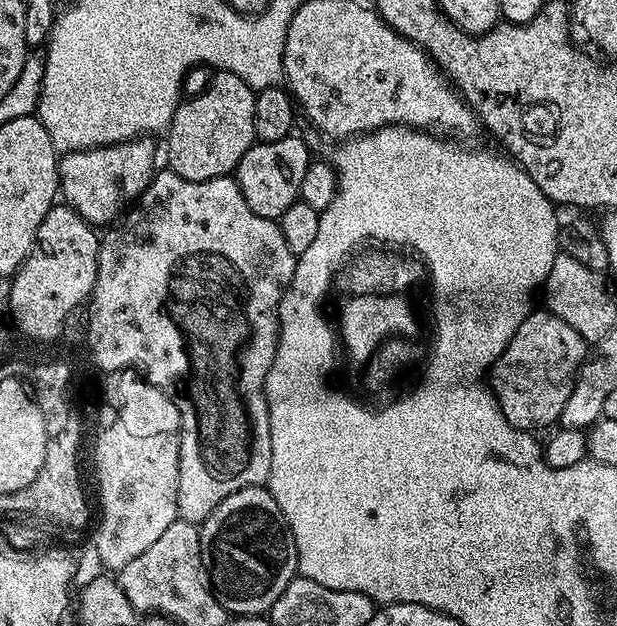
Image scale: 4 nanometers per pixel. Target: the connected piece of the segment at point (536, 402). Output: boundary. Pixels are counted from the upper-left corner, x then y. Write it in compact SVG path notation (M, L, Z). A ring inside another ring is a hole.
M545 308L531 309L530 315L518 325L516 332L508 340L508 348L504 348L504 352L488 371L488 385L494 391L494 399L498 401L500 412L504 412L508 424L519 432L539 432L545 426L553 427L562 417L564 404L568 404L572 396L578 370L587 357L588 343L582 339L580 332L576 332L576 328L564 324L560 316Z

